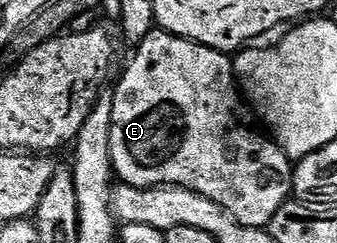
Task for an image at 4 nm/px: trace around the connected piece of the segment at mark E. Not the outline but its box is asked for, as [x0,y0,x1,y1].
[112,28,294,227]

